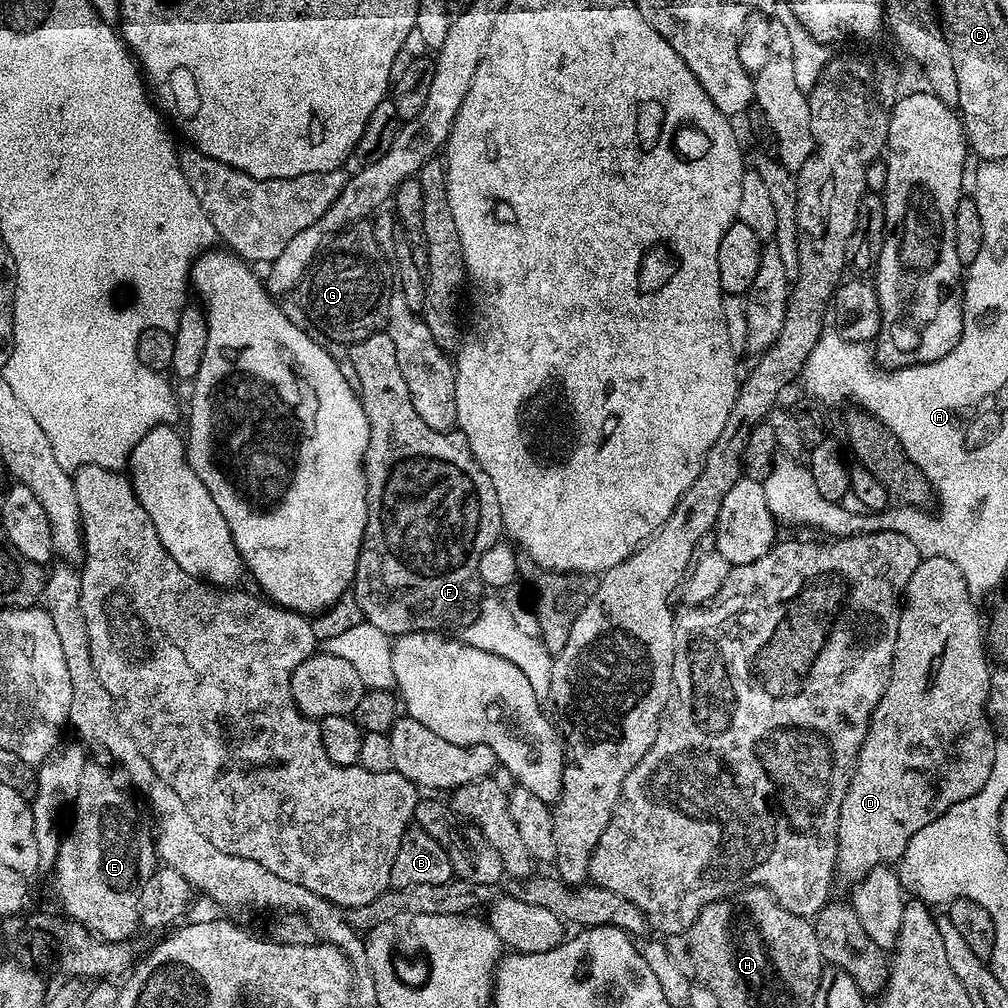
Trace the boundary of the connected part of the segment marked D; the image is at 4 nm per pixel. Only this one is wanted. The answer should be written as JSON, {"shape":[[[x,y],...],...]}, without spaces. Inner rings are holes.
{"shape":[[[926,556],[920,561],[920,565],[914,570],[914,574],[910,574],[910,582],[908,588],[904,592],[904,598],[902,601],[902,607],[900,610],[900,621],[898,622],[898,638],[896,639],[896,649],[894,650],[894,658],[892,659],[892,673],[888,679],[888,685],[884,688],[882,698],[878,702],[876,709],[872,711],[872,717],[868,719],[868,732],[864,735],[864,741],[860,746],[860,753],[856,755],[856,762],[850,769],[850,775],[852,777],[848,780],[848,785],[844,788],[844,797],[840,800],[840,813],[835,813],[834,816],[834,843],[836,845],[836,869],[837,873],[845,876],[846,879],[856,882],[863,877],[864,873],[872,871],[874,868],[881,866],[891,865],[893,862],[899,861],[900,857],[904,855],[906,846],[908,845],[908,839],[914,834],[918,834],[918,830],[922,830],[922,826],[926,826],[930,822],[934,822],[939,818],[946,809],[950,806],[954,806],[958,802],[962,802],[966,798],[970,798],[974,794],[978,794],[978,790],[982,790],[982,786],[986,786],[986,778],[990,778],[990,770],[994,766],[994,754],[996,753],[996,746],[998,743],[997,733],[994,731],[992,723],[988,720],[988,687],[992,681],[992,672],[988,664],[990,665],[989,657],[986,655],[986,632],[982,627],[982,620],[980,624],[980,616],[972,609],[972,603],[974,603],[974,597],[969,592],[966,586],[966,578],[962,578],[962,574],[958,570],[958,566],[954,566],[954,562],[950,562],[946,558],[941,556]]]}

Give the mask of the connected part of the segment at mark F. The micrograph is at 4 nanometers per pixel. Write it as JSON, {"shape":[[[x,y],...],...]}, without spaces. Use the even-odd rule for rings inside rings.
{"shape":[[[387,331],[370,334],[370,338],[359,340],[357,344],[349,347],[350,362],[354,362],[354,371],[358,374],[358,395],[360,404],[370,426],[370,438],[368,449],[364,455],[364,481],[368,487],[368,521],[364,531],[364,541],[358,554],[356,563],[356,579],[354,581],[354,597],[360,608],[361,617],[367,623],[378,626],[378,630],[387,632],[393,637],[404,635],[405,632],[434,632],[437,630],[452,630],[455,624],[463,625],[473,619],[477,611],[476,603],[480,600],[480,560],[497,543],[502,536],[502,521],[500,507],[498,506],[498,494],[494,490],[494,482],[482,470],[482,466],[476,461],[476,456],[470,450],[468,439],[459,431],[439,432],[430,430],[422,418],[418,418],[418,410],[414,410],[414,402],[410,402],[410,390],[406,390],[406,378],[402,376],[402,370],[398,366],[398,354]]]}

